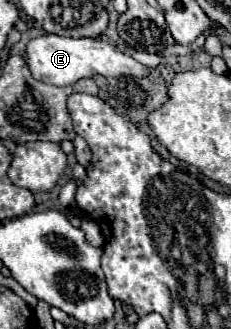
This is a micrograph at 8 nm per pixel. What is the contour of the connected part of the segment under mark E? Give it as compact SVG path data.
M45 34L29 40L25 48L25 60L31 68L35 80L53 84L53 86L71 86L81 78L91 78L95 74L103 76L147 76L149 68L115 50L105 38L67 38L57 34Z

